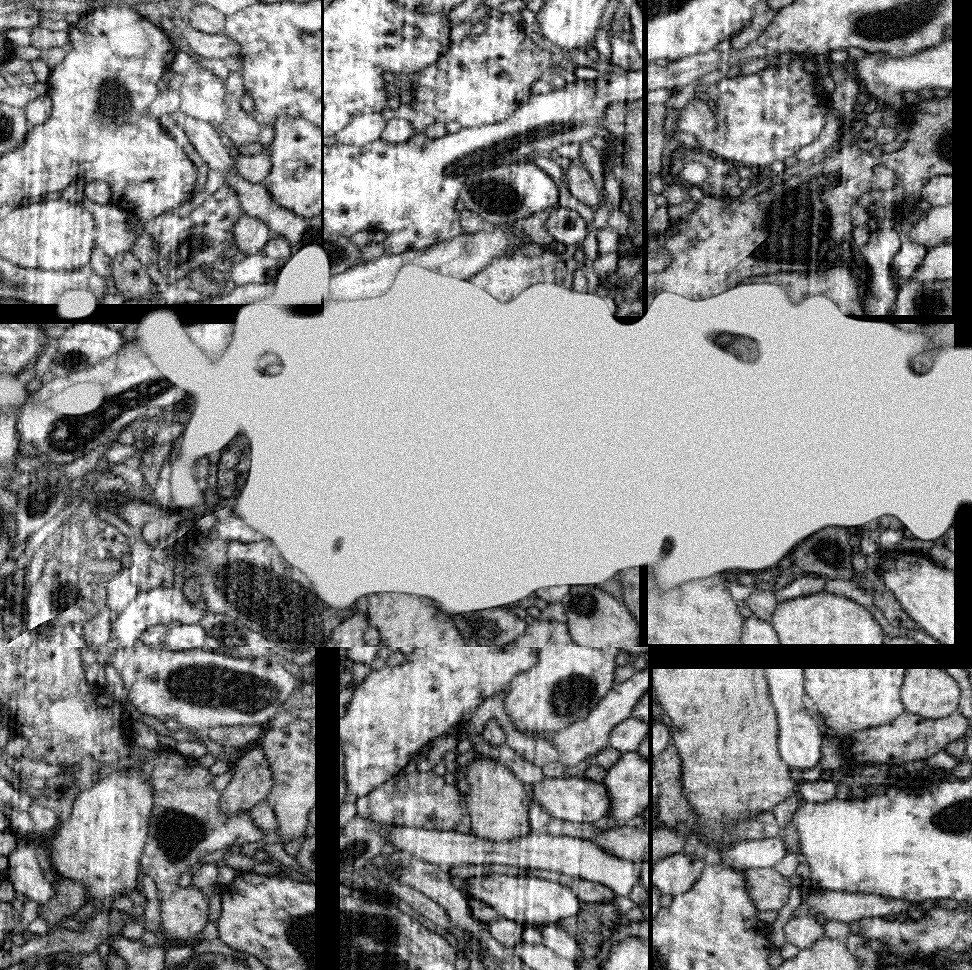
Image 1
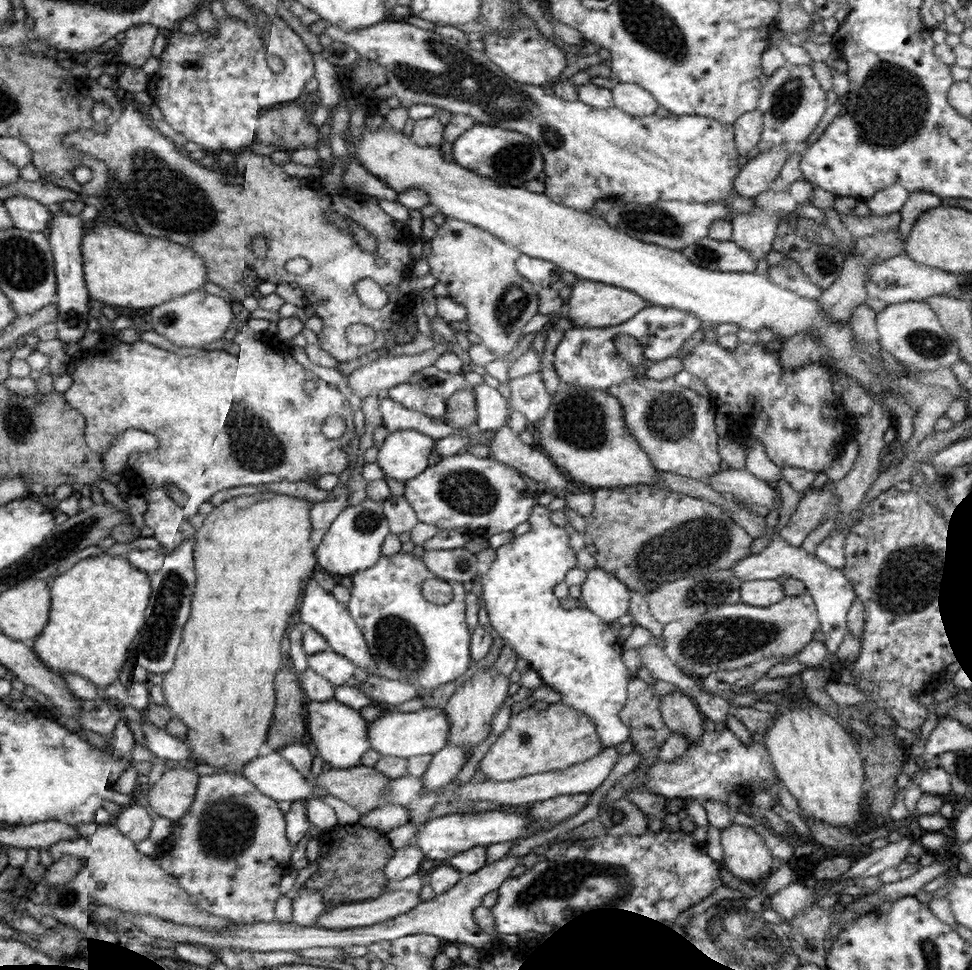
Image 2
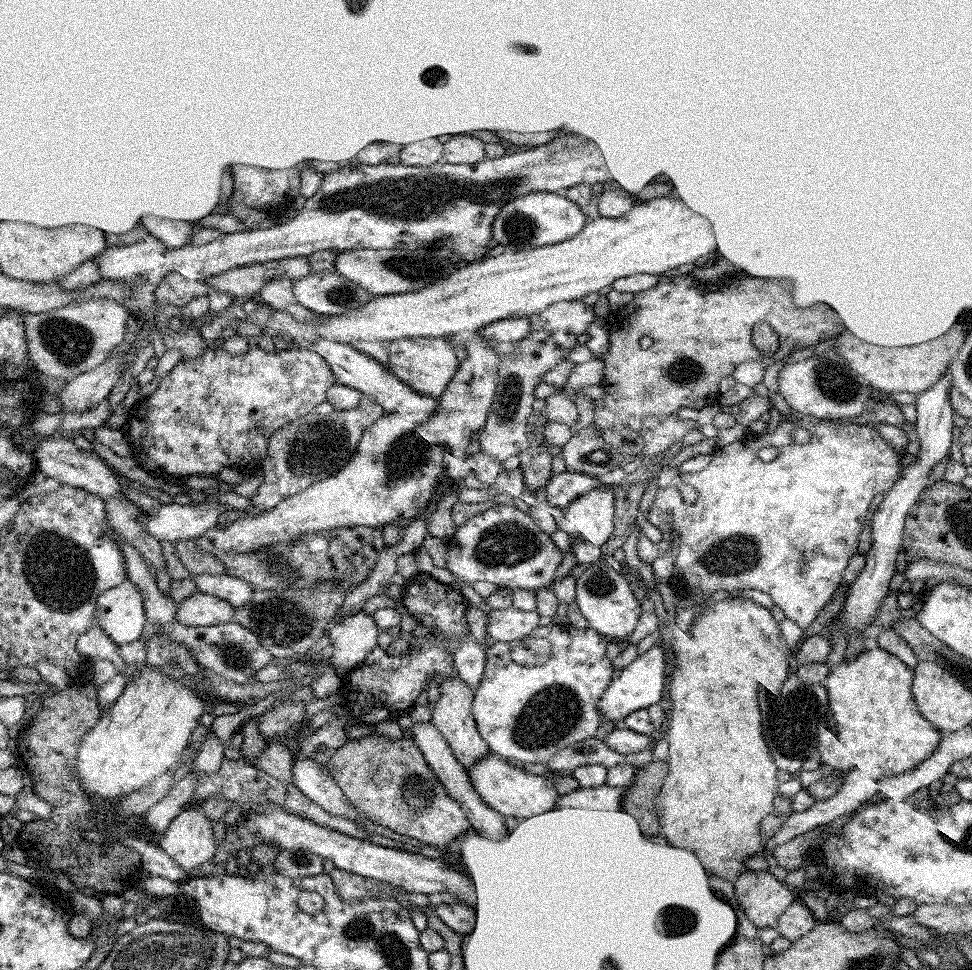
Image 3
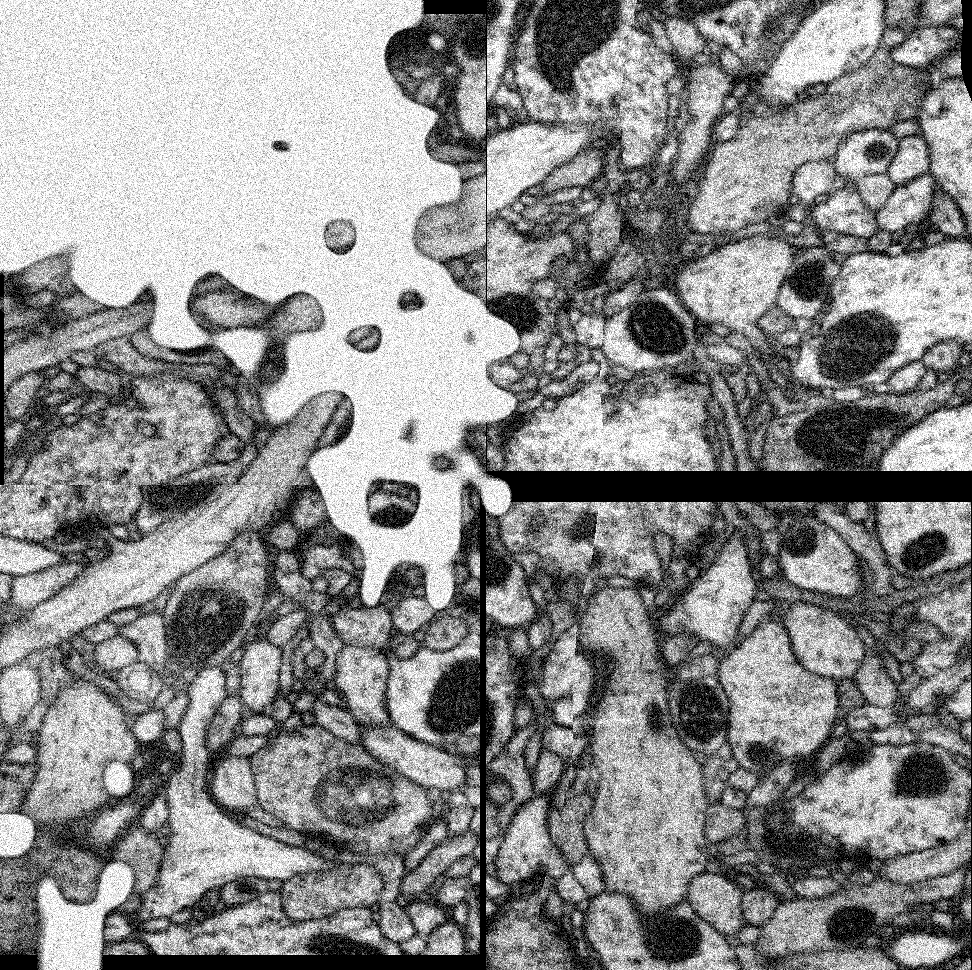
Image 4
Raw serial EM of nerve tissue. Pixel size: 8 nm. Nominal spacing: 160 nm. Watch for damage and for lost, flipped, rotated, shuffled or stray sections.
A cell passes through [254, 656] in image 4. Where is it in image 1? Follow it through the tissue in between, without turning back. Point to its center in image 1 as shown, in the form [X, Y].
[346, 640]

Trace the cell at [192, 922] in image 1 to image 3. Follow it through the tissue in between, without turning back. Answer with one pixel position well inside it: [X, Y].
[188, 840]

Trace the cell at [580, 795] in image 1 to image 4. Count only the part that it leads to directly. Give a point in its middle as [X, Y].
[425, 765]

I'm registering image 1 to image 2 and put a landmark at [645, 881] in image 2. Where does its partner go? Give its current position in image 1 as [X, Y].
[283, 934]

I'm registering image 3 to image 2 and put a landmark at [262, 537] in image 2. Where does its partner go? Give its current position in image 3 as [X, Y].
[723, 636]

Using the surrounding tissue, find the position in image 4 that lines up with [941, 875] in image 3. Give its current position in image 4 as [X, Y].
[884, 834]

